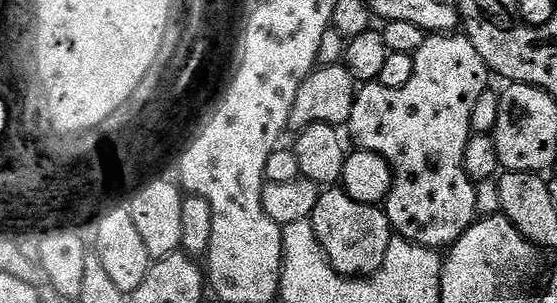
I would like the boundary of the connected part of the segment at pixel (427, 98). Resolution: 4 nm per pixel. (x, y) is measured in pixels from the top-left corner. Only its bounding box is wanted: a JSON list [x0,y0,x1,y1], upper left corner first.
[345,35,489,251]

